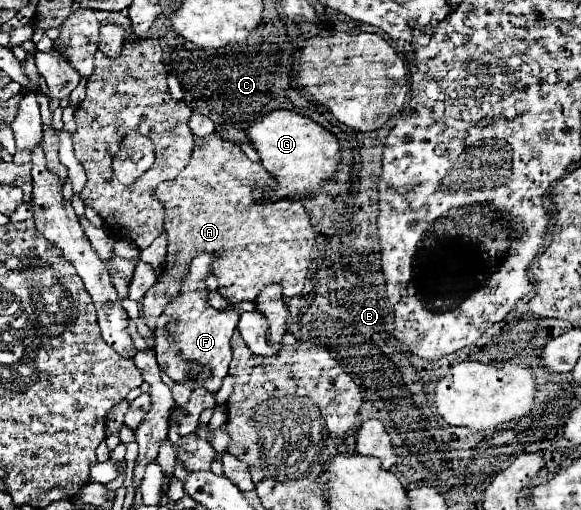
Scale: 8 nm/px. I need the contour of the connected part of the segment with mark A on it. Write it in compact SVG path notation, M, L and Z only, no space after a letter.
M216 134L210 135L207 139L209 139L207 147L195 147L189 165L173 181L161 183L155 189L155 197L163 203L165 209L163 229L167 233L167 263L159 281L143 297L143 319L151 329L155 329L157 319L161 317L165 305L179 294L185 279L183 275L189 273L191 261L201 253L215 255L217 263L213 261L213 275L223 281L223 299L227 299L227 303L231 305L254 300L261 289L271 283L279 283L283 287L285 297L295 297L303 289L305 273L311 259L311 249L315 245L315 231L309 223L309 215L305 207L295 199L277 199L261 205L255 203L253 185L265 185L265 187L273 185L263 165L249 161L239 145L224 141Z

